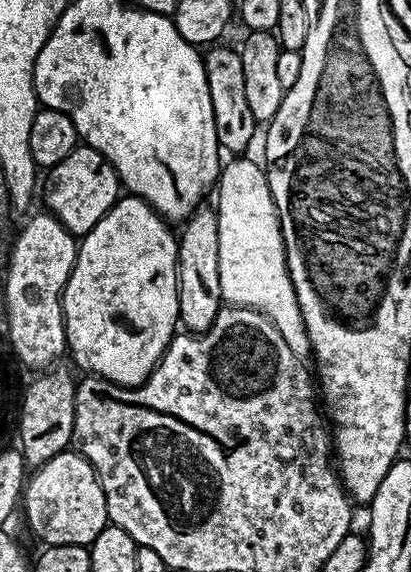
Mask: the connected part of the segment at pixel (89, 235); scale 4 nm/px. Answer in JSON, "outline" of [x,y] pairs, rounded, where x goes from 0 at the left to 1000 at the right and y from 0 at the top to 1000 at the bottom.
{"outline":[[[321,343],[287,344],[277,360],[246,383],[221,406],[212,406],[195,418],[187,432],[187,453],[182,469],[158,498],[158,514],[148,519],[153,545],[158,547],[158,601],[165,624],[178,624],[187,640],[207,645],[204,652],[217,657],[258,661],[282,675],[343,675],[367,657],[367,650],[382,642],[382,631],[397,622],[397,615],[411,605],[411,596],[423,587],[436,570],[440,547],[436,545],[436,517],[431,516],[431,427],[433,418],[411,404],[414,393],[380,367],[370,367],[343,346]]]}

